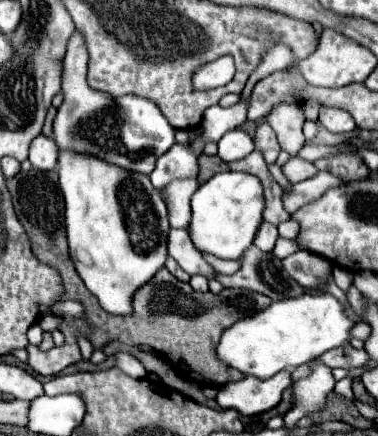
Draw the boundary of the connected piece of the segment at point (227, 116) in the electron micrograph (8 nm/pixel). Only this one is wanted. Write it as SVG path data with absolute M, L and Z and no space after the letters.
M238 102L230 108L222 108L222 106L208 108L202 120L204 134L192 143L193 152L201 154L207 142L218 142L228 130L242 126L246 122L246 114L248 114L246 102Z

